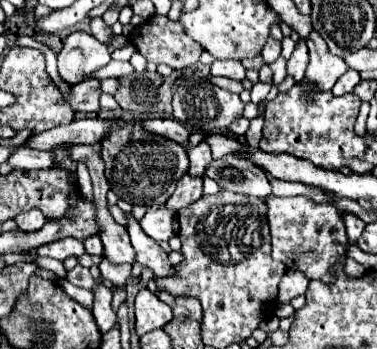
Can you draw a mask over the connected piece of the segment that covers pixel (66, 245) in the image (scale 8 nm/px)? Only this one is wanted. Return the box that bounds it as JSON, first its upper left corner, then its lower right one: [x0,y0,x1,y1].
[35,237,85,261]

